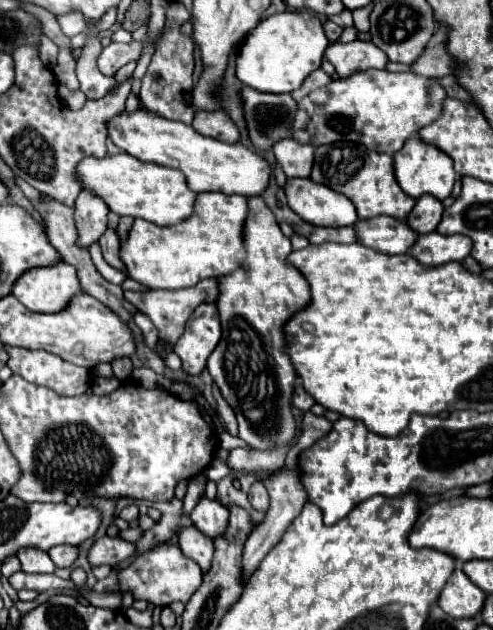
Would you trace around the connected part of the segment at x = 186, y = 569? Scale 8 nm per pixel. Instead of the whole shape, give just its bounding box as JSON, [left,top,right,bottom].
[118,542,202,606]

